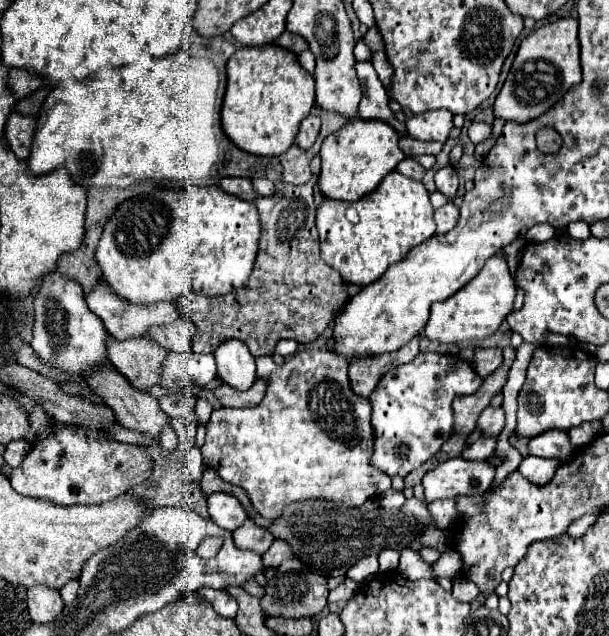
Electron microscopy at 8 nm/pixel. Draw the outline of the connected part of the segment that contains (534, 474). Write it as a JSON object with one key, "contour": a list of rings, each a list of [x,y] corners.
{"contour":[[[527,455],[521,459],[519,471],[523,473],[525,479],[543,485],[545,481],[553,479],[553,473],[557,471],[557,467],[561,465],[561,459],[541,459],[535,455]]]}

